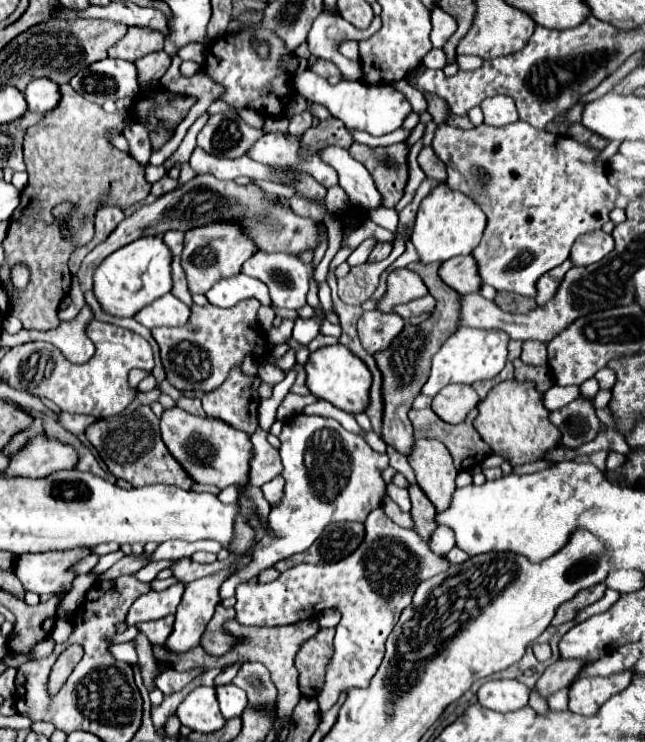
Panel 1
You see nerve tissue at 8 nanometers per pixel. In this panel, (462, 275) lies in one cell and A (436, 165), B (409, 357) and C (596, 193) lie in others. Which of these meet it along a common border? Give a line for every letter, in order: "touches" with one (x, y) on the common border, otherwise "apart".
A: apart
B: touches (445, 282)
C: touches (477, 268)

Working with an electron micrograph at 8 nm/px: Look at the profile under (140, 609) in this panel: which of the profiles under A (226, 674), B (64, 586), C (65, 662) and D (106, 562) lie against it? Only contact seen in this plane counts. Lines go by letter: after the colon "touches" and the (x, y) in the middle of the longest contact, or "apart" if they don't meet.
A: apart
B: apart
C: apart
D: apart

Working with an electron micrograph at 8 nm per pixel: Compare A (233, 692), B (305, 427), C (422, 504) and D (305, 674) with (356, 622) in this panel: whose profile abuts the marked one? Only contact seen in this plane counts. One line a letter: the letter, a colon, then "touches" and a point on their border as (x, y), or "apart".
A: apart
B: touches (371, 510)
C: touches (419, 535)
D: touches (327, 663)

